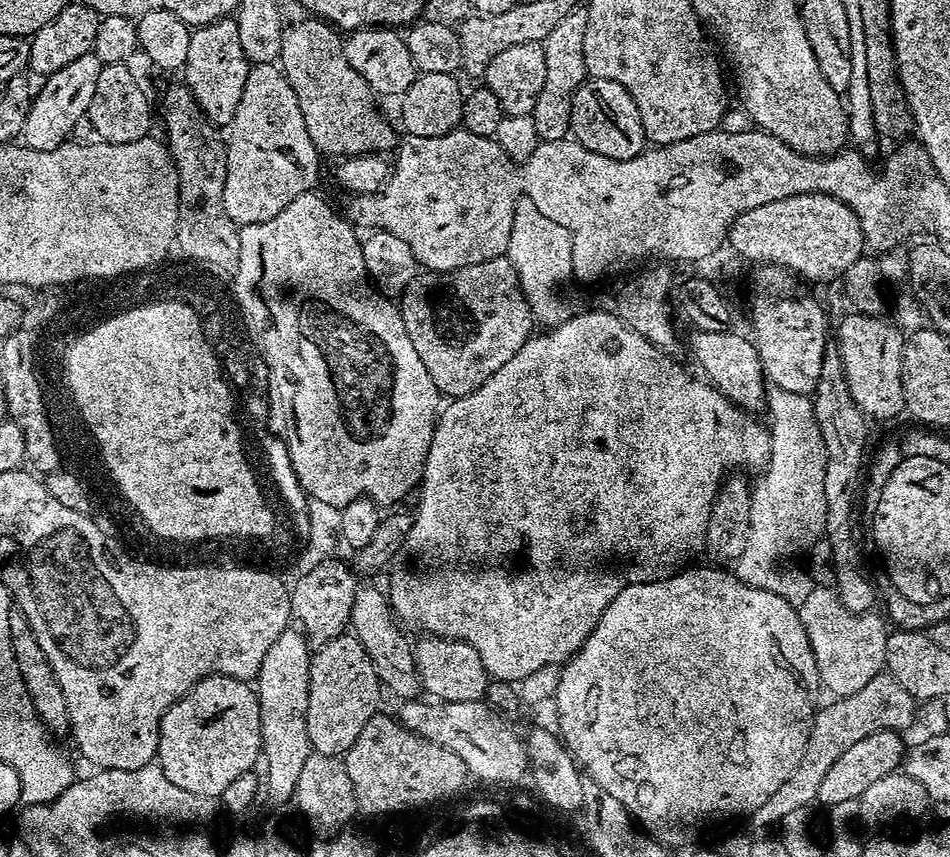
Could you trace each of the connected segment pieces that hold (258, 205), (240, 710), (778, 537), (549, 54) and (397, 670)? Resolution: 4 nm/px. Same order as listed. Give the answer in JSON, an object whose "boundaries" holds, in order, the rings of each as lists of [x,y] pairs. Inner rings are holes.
{"boundaries":[[[[253,64],[249,67],[244,97],[236,111],[236,118],[230,125],[230,131],[233,132],[232,144],[230,140],[227,145],[230,211],[238,225],[266,222],[286,210],[286,206],[290,206],[294,198],[317,187],[315,184],[320,176],[322,156],[316,151],[314,142],[310,142],[306,122],[302,122],[298,98],[283,71],[276,64]]],[[[219,674],[205,675],[203,680],[197,680],[171,708],[167,708],[164,716],[160,719],[160,741],[158,742],[158,750],[156,751],[158,763],[167,776],[173,780],[175,784],[193,792],[196,796],[205,798],[219,797],[226,790],[226,786],[230,786],[230,782],[234,782],[234,778],[238,778],[243,772],[253,771],[252,763],[259,761],[262,756],[262,745],[260,742],[260,697],[254,691],[251,683],[236,679],[235,676],[221,676]]],[[[769,387],[766,392],[767,412],[770,450],[763,469],[764,477],[752,488],[750,535],[744,551],[734,561],[734,571],[753,588],[765,588],[780,596],[788,596],[792,580],[784,563],[799,548],[800,551],[807,549],[813,540],[824,536],[824,447],[808,396]]],[[[587,7],[576,8],[566,14],[566,22],[550,30],[550,34],[542,41],[544,57],[546,58],[546,78],[542,81],[542,90],[538,94],[538,102],[534,102],[532,120],[534,130],[541,141],[563,140],[569,135],[572,123],[570,110],[574,102],[574,94],[578,86],[582,86],[588,76],[586,58],[582,50],[582,42],[586,38]]],[[[361,583],[353,594],[353,606],[349,616],[350,626],[370,660],[374,662],[376,673],[383,685],[391,684],[391,690],[402,700],[419,691],[420,683],[416,671],[415,649],[411,641],[398,628],[388,606],[390,600],[372,584]],[[385,596],[385,597],[384,597]]]]}

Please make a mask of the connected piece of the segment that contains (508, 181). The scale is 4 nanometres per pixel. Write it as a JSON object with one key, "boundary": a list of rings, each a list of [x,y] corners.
{"boundary":[[[461,126],[434,138],[405,135],[399,141],[395,156],[396,164],[394,160],[394,167],[380,191],[362,192],[351,197],[346,216],[353,225],[402,238],[402,242],[414,250],[417,265],[430,272],[474,266],[474,262],[486,262],[507,253],[514,206],[522,194],[522,176],[518,164],[507,156],[497,140],[468,132]]]}

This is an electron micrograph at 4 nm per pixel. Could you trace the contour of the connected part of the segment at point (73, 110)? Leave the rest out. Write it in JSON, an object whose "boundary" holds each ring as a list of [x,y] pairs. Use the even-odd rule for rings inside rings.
{"boundary":[[[95,52],[82,54],[77,61],[70,62],[61,70],[45,77],[42,88],[37,89],[33,97],[30,113],[21,132],[25,147],[34,150],[56,150],[67,143],[74,128],[87,117],[90,103],[94,100],[95,86],[103,68]]]}

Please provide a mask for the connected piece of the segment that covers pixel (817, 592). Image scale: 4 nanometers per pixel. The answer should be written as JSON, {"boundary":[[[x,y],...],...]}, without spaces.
{"boundary":[[[813,585],[797,603],[797,611],[800,613],[800,621],[806,630],[806,638],[812,647],[814,662],[816,663],[816,675],[819,683],[824,683],[830,691],[836,692],[837,697],[856,692],[867,682],[871,676],[885,667],[884,655],[886,654],[886,638],[889,629],[884,628],[885,621],[875,616],[875,611],[854,612],[848,608],[837,595],[835,589],[829,585]]]}

